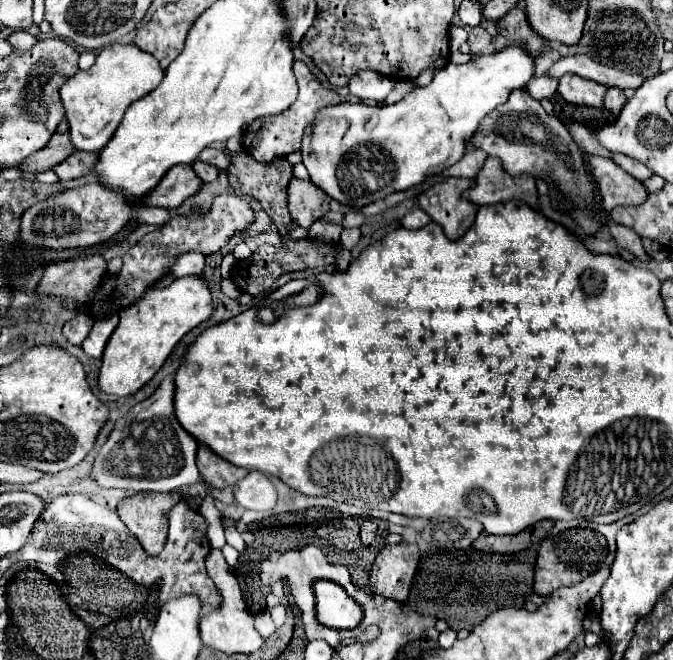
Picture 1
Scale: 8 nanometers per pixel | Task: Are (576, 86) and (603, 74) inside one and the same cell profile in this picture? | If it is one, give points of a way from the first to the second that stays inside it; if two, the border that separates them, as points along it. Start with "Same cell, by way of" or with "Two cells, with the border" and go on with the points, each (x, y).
Two cells, with the border (560, 79), (562, 75), (571, 73), (583, 77), (584, 79), (589, 79), (595, 81), (596, 83), (601, 83), (602, 85), (605, 85), (607, 88)

